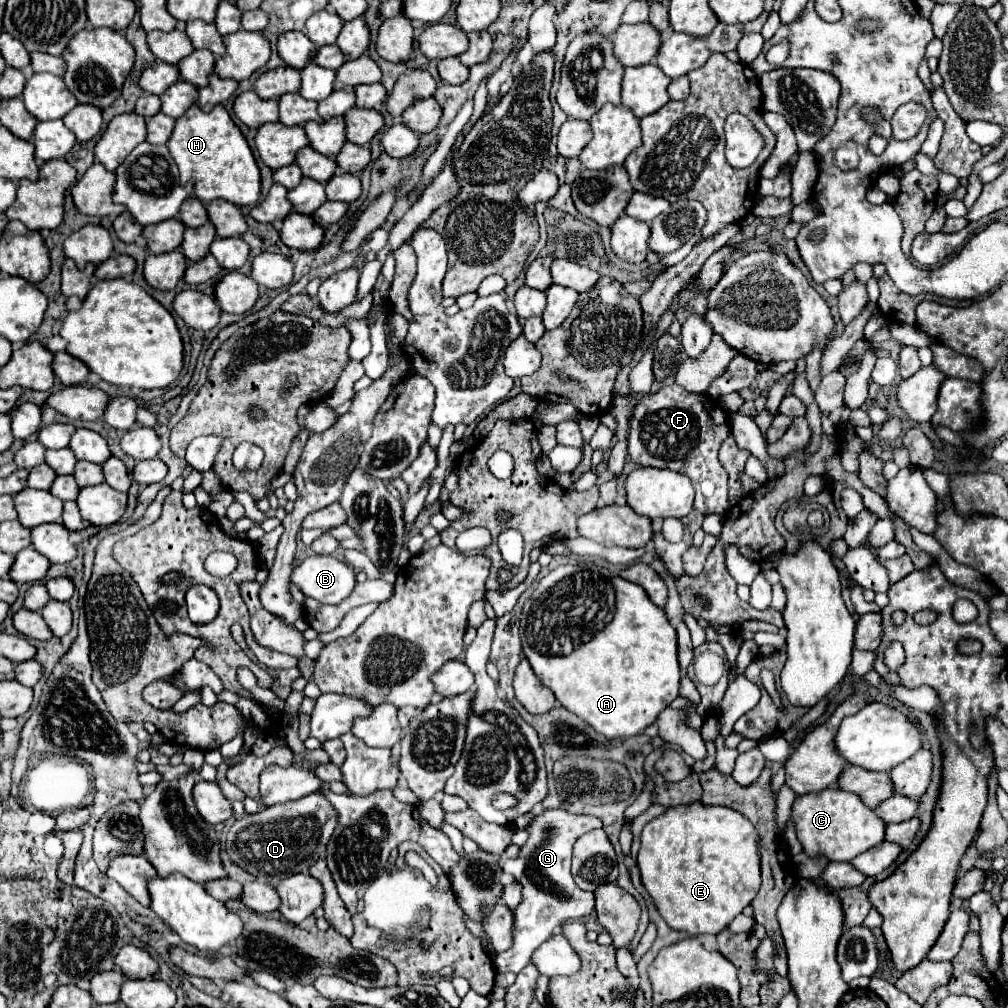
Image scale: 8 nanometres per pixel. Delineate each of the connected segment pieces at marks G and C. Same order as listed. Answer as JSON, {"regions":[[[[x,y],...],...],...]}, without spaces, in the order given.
{"regions":[[[[546,810],[536,816],[528,828],[528,842],[522,846],[520,856],[514,860],[504,860],[502,870],[510,872],[522,884],[522,904],[514,912],[514,944],[494,958],[498,972],[518,974],[528,962],[532,952],[566,920],[584,918],[594,910],[594,894],[584,892],[574,884],[570,874],[572,846],[578,836],[602,828],[602,822],[594,816],[570,814],[566,810]]],[[[826,788],[822,792],[812,792],[798,796],[792,804],[792,816],[796,838],[800,840],[804,854],[810,858],[824,856],[834,862],[850,862],[860,852],[874,848],[884,838],[884,822],[874,814],[872,808],[864,806],[860,796],[844,792],[840,788]]]]}

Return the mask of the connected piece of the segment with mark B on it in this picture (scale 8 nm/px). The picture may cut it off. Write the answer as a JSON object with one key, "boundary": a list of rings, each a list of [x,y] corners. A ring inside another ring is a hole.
{"boundary":[[[308,556],[304,558],[290,576],[304,596],[314,598],[322,604],[338,604],[356,586],[354,570],[334,556]]]}

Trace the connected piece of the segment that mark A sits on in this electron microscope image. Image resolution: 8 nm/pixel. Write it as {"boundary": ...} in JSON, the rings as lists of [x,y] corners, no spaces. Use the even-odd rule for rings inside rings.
{"boundary":[[[594,564],[558,566],[556,570],[552,570],[548,576],[544,576],[538,582],[536,590],[526,600],[522,616],[520,616],[520,642],[522,642],[522,652],[524,652],[526,660],[530,662],[538,680],[554,692],[556,700],[566,710],[570,710],[576,716],[580,716],[582,720],[586,720],[596,732],[604,734],[606,738],[636,736],[636,734],[644,732],[644,728],[650,726],[666,706],[670,706],[670,702],[678,696],[678,690],[680,690],[680,666],[678,666],[678,656],[676,656],[676,630],[670,626],[664,610],[654,606],[652,600],[646,596],[646,592],[642,588],[638,588],[638,584],[630,584],[630,582],[622,580],[620,576],[614,576],[610,570],[594,566]]]}

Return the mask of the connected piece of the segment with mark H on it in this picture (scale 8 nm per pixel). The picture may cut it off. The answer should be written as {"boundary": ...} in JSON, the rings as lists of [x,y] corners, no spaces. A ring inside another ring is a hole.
{"boundary":[[[196,104],[190,106],[184,116],[176,120],[168,150],[180,170],[180,184],[192,182],[194,194],[202,204],[208,204],[214,198],[224,198],[236,206],[258,202],[260,170],[246,138],[222,104],[214,106],[210,112],[202,112]]]}

